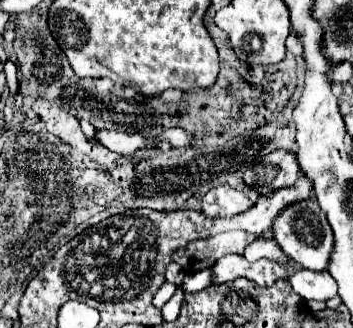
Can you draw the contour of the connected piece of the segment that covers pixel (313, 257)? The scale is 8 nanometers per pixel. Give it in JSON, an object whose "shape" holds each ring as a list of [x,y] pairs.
{"shape":[[[305,199],[301,203],[285,207],[285,211],[281,211],[281,215],[277,215],[277,219],[273,221],[271,229],[273,229],[273,239],[279,243],[283,253],[295,259],[301,267],[313,271],[327,269],[327,261],[333,249],[333,231],[327,223],[325,213],[317,207],[313,199]]]}

